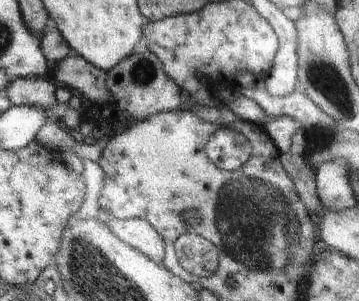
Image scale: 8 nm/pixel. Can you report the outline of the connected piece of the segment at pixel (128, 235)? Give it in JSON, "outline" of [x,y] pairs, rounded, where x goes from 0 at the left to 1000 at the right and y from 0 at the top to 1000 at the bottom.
{"outline":[[[287,688],[276,691],[279,731],[295,738],[295,751],[323,777],[340,804],[357,817],[407,844],[418,864],[451,877],[457,864],[460,811],[446,777],[423,757],[423,748],[404,728],[373,721],[359,728],[301,724],[306,711]]]}

